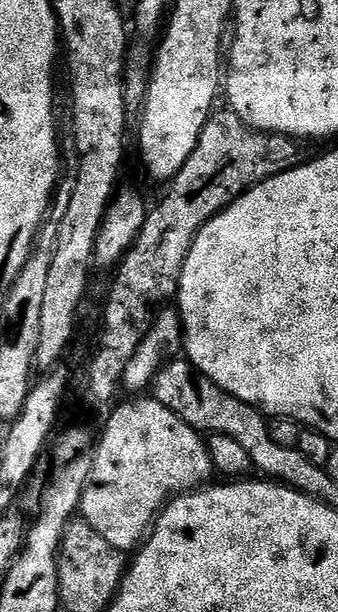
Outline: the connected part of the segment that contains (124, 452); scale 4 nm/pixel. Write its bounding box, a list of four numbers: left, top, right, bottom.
[78,398,214,552]

